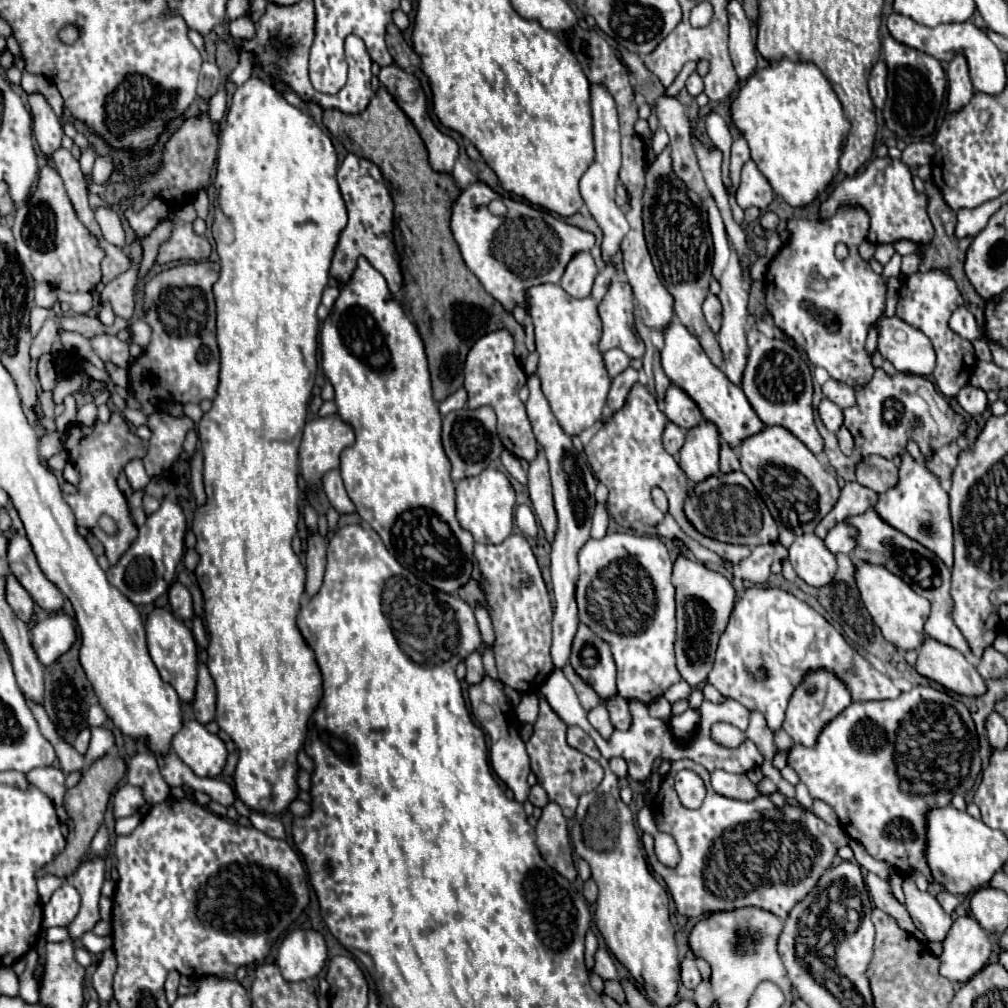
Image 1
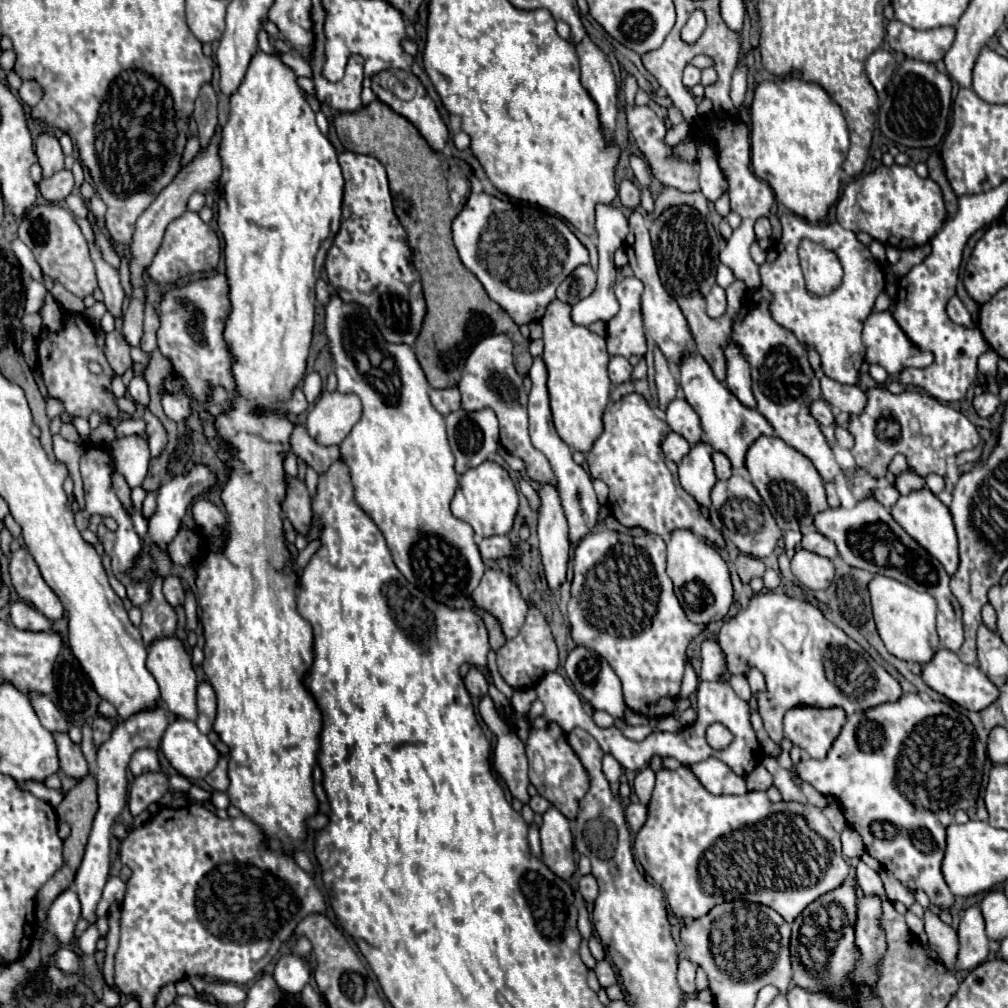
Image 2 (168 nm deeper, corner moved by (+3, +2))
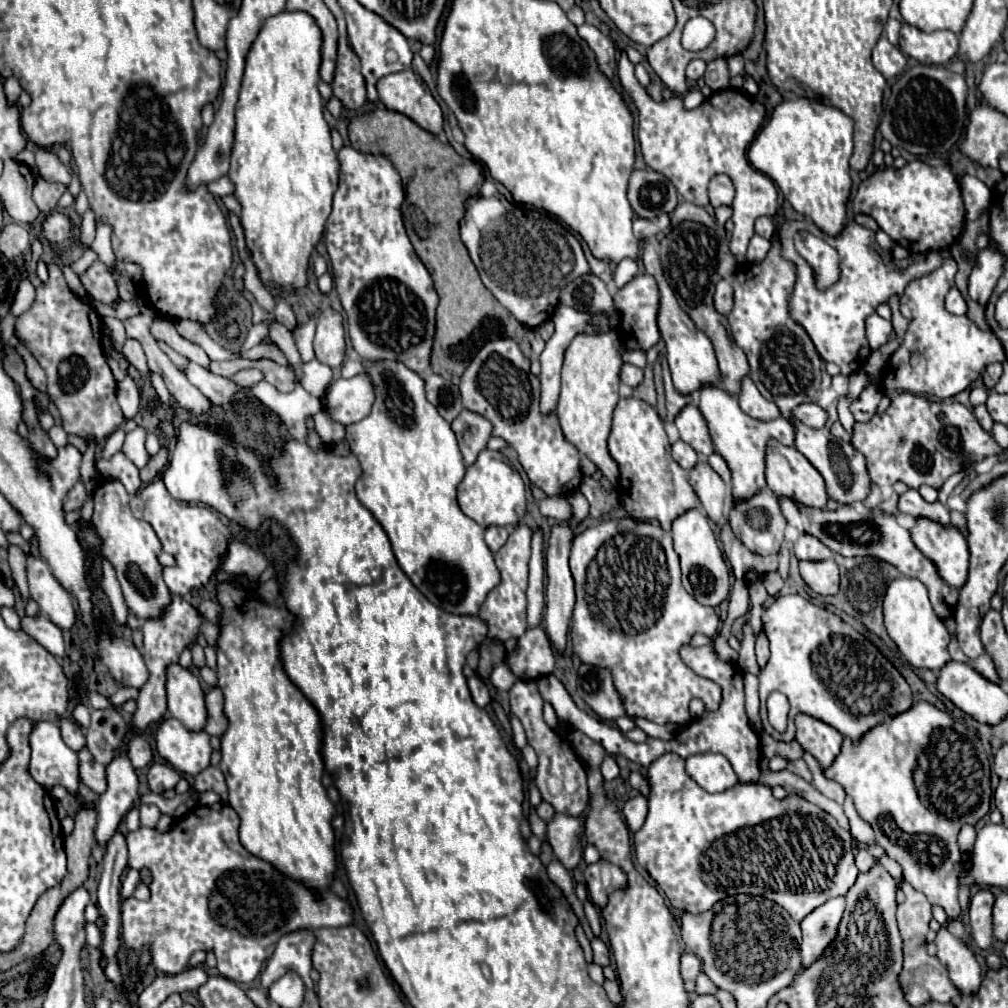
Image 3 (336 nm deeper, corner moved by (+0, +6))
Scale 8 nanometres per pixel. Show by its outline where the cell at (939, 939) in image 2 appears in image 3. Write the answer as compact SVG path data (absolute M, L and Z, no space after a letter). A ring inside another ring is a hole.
M941 928L937 932L935 944L937 944L937 958L949 970L949 978L957 986L957 990L961 994L977 992L983 972L973 952L951 932L947 932L947 928Z

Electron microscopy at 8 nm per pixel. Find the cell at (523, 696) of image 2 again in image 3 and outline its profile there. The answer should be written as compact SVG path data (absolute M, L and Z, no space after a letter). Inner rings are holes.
M519 680L519 682L515 682L515 686L509 690L509 703L511 712L521 720L521 724L525 732L527 732L529 744L533 746L533 750L539 756L535 784L537 784L543 800L549 802L559 814L567 814L567 816L579 816L579 814L583 814L583 810L589 804L587 772L581 766L581 762L575 756L575 752L571 750L571 746L565 740L561 740L553 728L549 728L545 724L545 720L543 720L544 700L541 700L535 682L531 680ZM551 776L559 776L563 780L563 788L557 794L551 794L551 790L549 790L549 778Z

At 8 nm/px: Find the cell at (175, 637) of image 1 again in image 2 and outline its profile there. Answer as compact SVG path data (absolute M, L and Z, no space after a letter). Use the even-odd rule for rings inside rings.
M164 636L158 638L150 644L148 648L148 662L146 662L148 670L152 672L152 676L156 678L158 686L160 686L160 694L164 704L170 708L170 712L174 712L180 718L188 718L188 720L196 720L198 710L196 710L196 674L194 674L194 666L192 660L186 652L184 642L178 636Z

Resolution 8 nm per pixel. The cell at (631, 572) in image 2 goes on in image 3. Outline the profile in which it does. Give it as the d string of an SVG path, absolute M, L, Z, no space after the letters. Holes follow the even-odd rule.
M635 518L605 520L585 528L573 538L569 564L577 592L571 622L573 652L585 664L611 670L613 684L623 700L627 716L645 718L655 724L685 724L691 720L689 702L693 698L703 700L707 710L719 708L719 686L695 674L679 656L679 648L689 642L693 634L699 632L705 636L715 636L719 616L715 608L699 604L683 588L679 556L673 550L669 532L659 528L659 524L649 524Z

